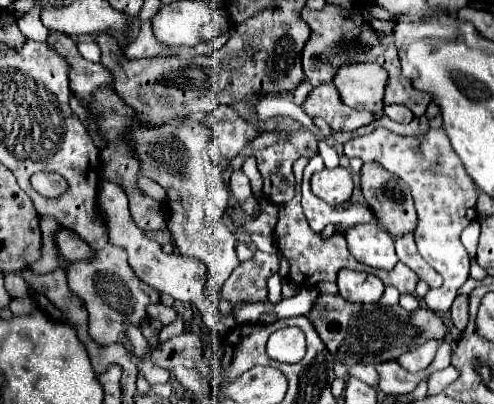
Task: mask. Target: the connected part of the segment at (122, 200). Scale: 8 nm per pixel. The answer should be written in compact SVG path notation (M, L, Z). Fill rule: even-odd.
M102 182L100 190L98 190L98 206L100 206L102 214L106 216L106 224L110 230L110 242L126 248L128 262L130 262L132 270L136 272L136 276L142 282L146 282L148 286L170 294L174 300L190 302L192 306L196 306L202 312L204 324L210 328L212 322L216 322L216 314L214 314L214 306L208 306L208 298L204 294L204 284L206 284L204 262L200 262L198 258L184 258L182 254L176 254L176 252L166 254L166 252L162 252L158 242L142 236L142 230L132 222L128 198L126 198L124 190L120 190L120 186L116 186L112 182Z

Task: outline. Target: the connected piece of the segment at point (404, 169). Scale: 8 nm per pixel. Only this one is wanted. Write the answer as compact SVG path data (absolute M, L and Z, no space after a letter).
M376 128L366 136L346 142L344 154L348 158L360 158L362 162L380 162L410 186L418 212L418 226L414 232L418 252L444 278L440 288L434 288L424 296L424 302L436 314L448 312L458 288L468 278L470 256L460 242L460 232L476 220L476 188L460 158L454 154L446 132L440 128L428 130L424 136L398 136L386 128Z

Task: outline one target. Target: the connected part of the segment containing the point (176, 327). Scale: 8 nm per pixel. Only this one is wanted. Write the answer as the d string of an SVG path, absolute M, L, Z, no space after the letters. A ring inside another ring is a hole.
M177 316L174 322L162 327L158 335L159 341L162 343L170 338L173 338L174 336L177 336L178 334L181 334L184 330L184 327L185 325L183 320L181 317Z

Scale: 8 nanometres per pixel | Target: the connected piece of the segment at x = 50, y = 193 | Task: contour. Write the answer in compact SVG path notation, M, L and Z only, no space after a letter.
M38 172L30 178L30 182L32 182L32 188L38 194L44 194L46 198L60 198L68 190L68 182L54 172Z

